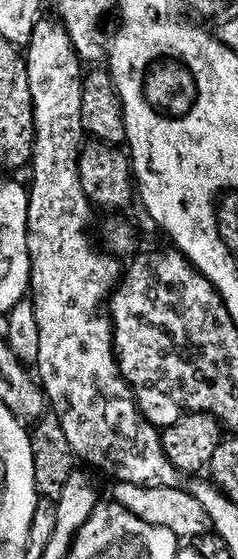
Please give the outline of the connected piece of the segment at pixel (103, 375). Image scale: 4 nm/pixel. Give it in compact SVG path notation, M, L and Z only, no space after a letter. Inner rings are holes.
M39 18L29 26L29 38L27 39L25 55L27 57L27 73L29 74L31 127L33 129L33 139L29 153L29 165L31 164L31 188L29 184L29 283L33 286L33 310L37 314L38 349L35 365L39 371L39 383L43 389L43 395L50 411L61 422L61 430L65 430L65 438L68 440L69 446L75 451L76 457L82 463L84 460L85 463L92 464L92 466L87 465L92 469L100 468L105 475L112 476L110 479L115 482L124 480L130 484L148 484L149 486L164 484L174 488L177 484L177 480L175 480L177 479L177 473L173 462L169 462L169 458L165 458L163 453L163 444L159 441L160 429L149 423L139 413L139 408L135 405L135 398L131 394L131 387L123 381L123 375L119 373L119 363L115 361L115 341L111 339L110 315L104 309L103 312L99 309L102 304L104 307L105 301L115 291L115 286L121 279L121 264L119 268L118 262L115 261L118 259L110 251L104 250L102 247L99 249L91 241L93 205L87 199L85 190L81 190L81 182L79 181L79 153L85 140L83 123L81 122L81 90L83 89L85 72L84 69L79 69L80 53L71 40L70 32L58 19L42 20L42 18Z

